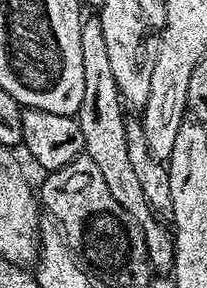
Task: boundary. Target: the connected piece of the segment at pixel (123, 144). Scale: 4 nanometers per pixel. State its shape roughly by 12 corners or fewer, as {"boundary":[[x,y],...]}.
{"boundary":[[80,29],[84,154],[142,225],[155,272],[174,270],[171,228],[152,212],[128,157],[127,112],[104,29]]}

